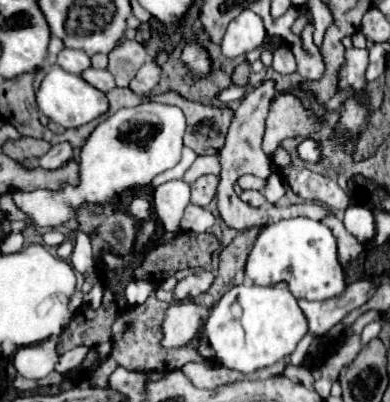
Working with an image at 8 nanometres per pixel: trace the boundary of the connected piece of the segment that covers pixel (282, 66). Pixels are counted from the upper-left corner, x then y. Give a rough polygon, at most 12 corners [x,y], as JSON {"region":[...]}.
{"region":[[288,46],[274,52],[272,68],[280,74],[296,70],[294,54]]}

